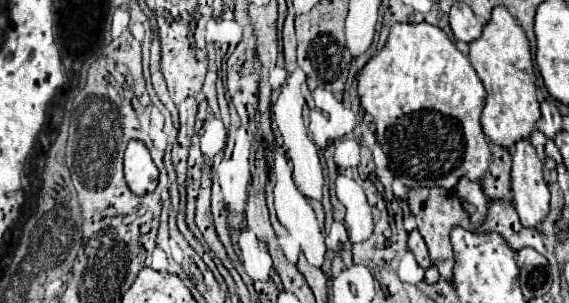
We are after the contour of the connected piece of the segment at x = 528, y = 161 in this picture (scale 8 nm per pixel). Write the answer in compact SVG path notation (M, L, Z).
M519 139L511 149L513 203L525 227L537 227L549 213L549 189L543 181L543 163L529 139Z

